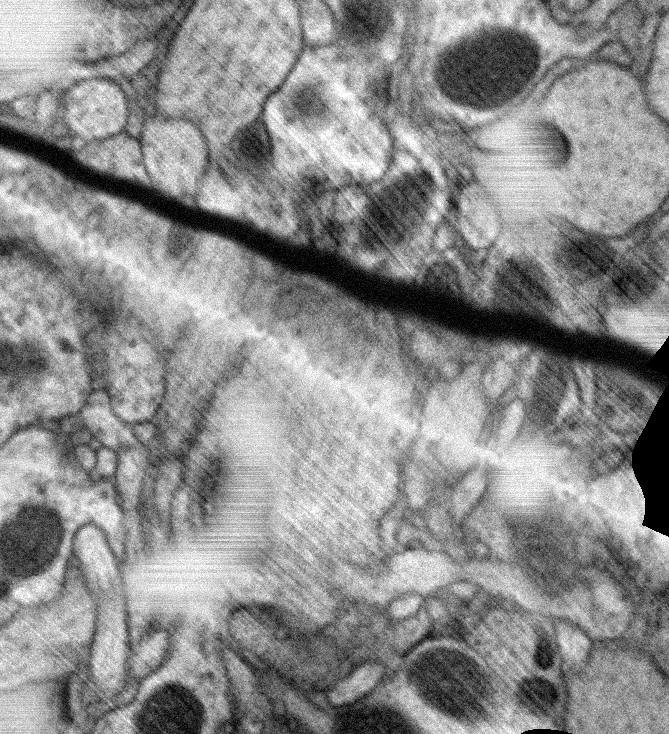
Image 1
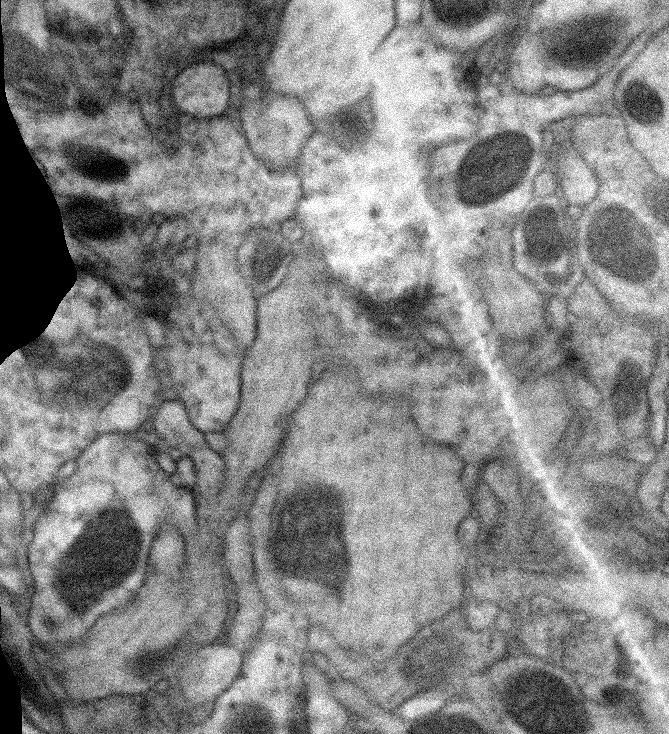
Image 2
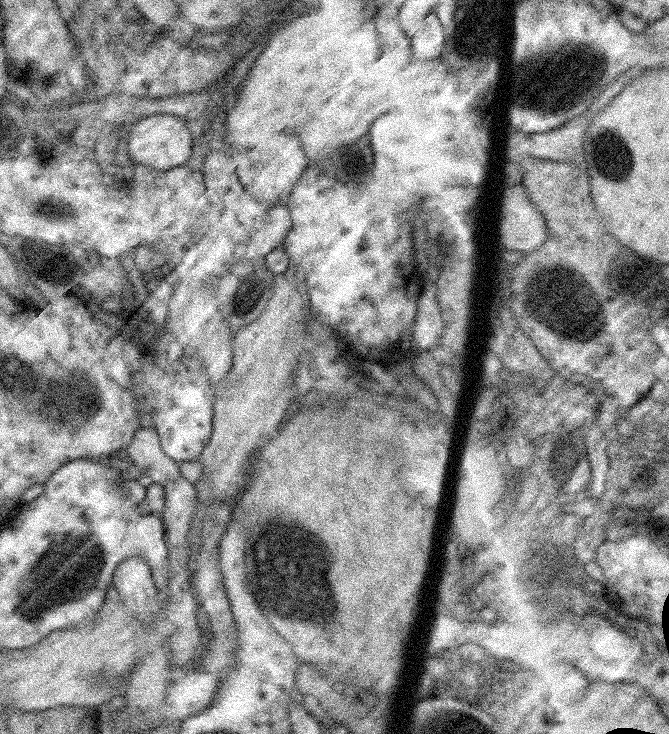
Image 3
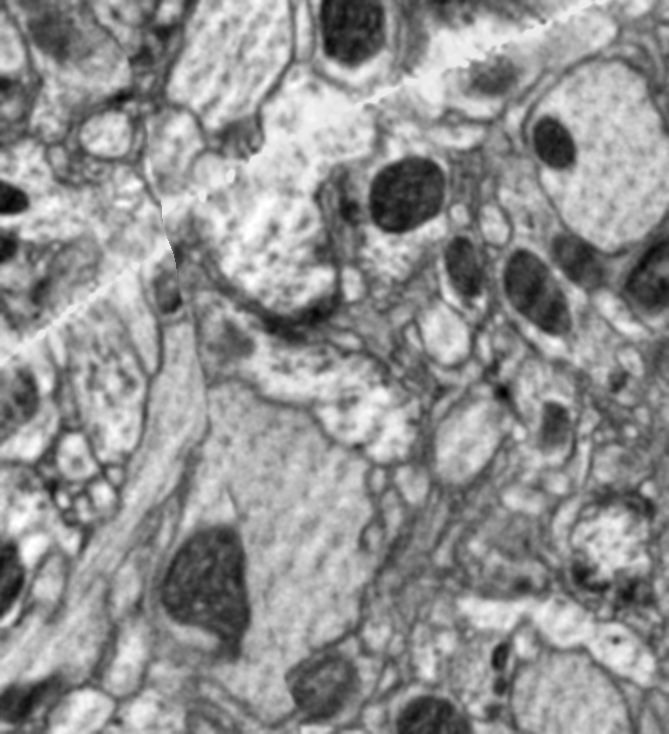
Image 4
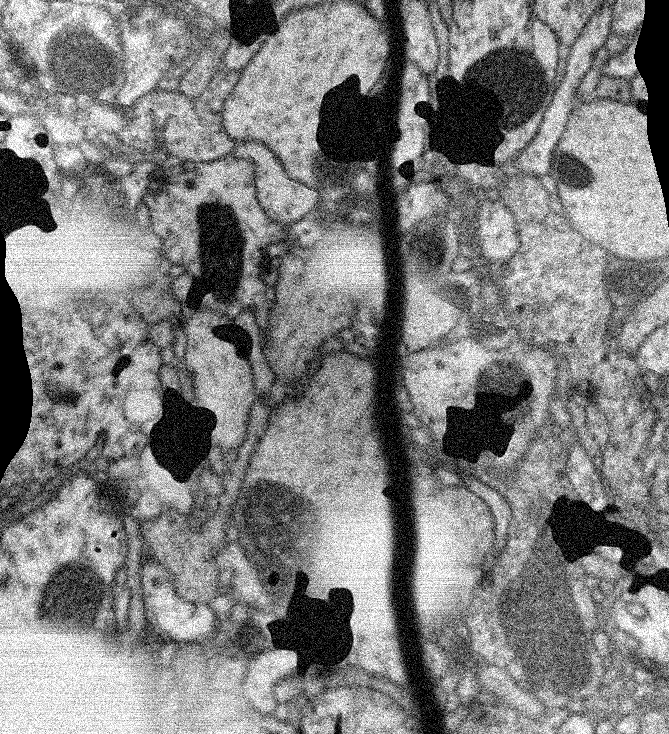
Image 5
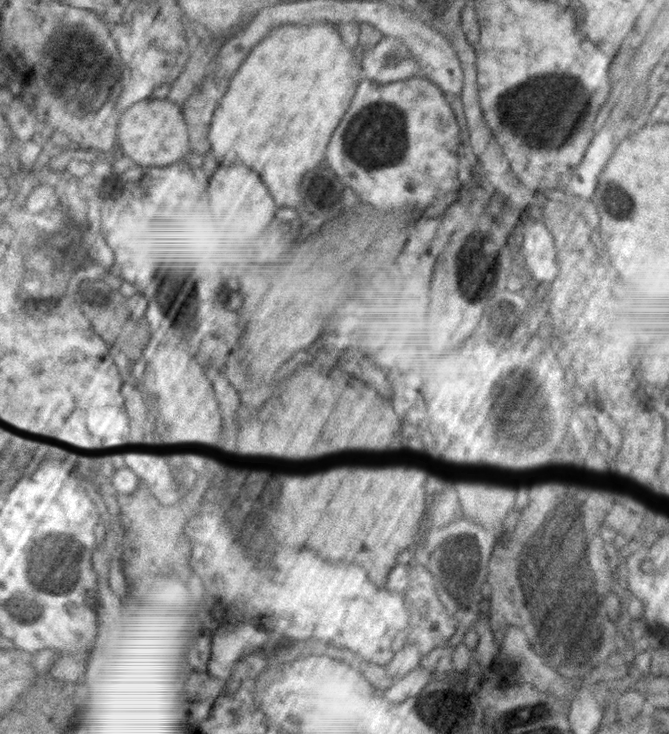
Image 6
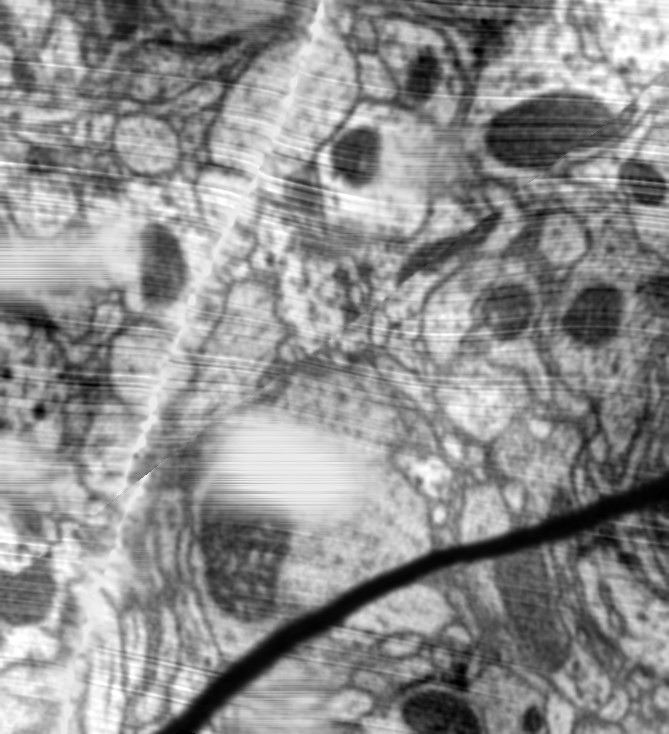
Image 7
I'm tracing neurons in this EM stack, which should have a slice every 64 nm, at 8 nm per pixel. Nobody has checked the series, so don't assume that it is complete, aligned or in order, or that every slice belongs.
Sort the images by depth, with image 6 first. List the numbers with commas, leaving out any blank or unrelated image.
6, 5, 7, 1, 3, 2, 4

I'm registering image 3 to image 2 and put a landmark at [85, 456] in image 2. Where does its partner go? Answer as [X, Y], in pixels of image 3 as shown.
[55, 479]

